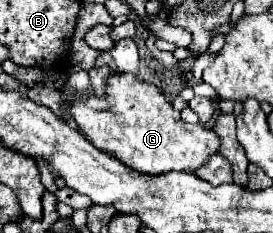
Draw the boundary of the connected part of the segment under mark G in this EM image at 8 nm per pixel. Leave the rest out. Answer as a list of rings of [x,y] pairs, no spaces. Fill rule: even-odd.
[[[112,74],[106,80],[106,96],[96,98],[94,94],[82,94],[82,100],[70,104],[70,114],[76,118],[80,132],[100,150],[106,150],[118,158],[124,166],[158,176],[166,172],[192,172],[204,166],[212,154],[218,152],[220,138],[212,128],[200,124],[186,124],[180,112],[166,102],[162,92],[136,80],[132,74]]]

